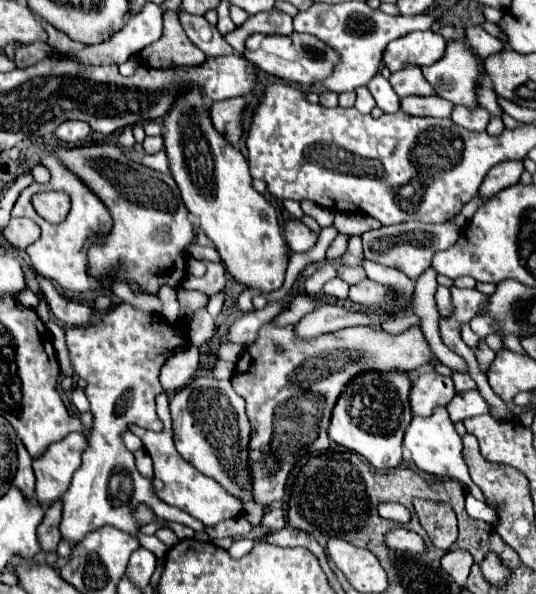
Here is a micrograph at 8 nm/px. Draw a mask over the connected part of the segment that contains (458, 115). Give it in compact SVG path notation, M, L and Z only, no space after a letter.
M455 105L453 111L451 111L451 119L465 127L465 129L471 129L471 131L485 131L491 115L489 111L485 111L481 105L477 105L475 109L467 109L463 105Z

